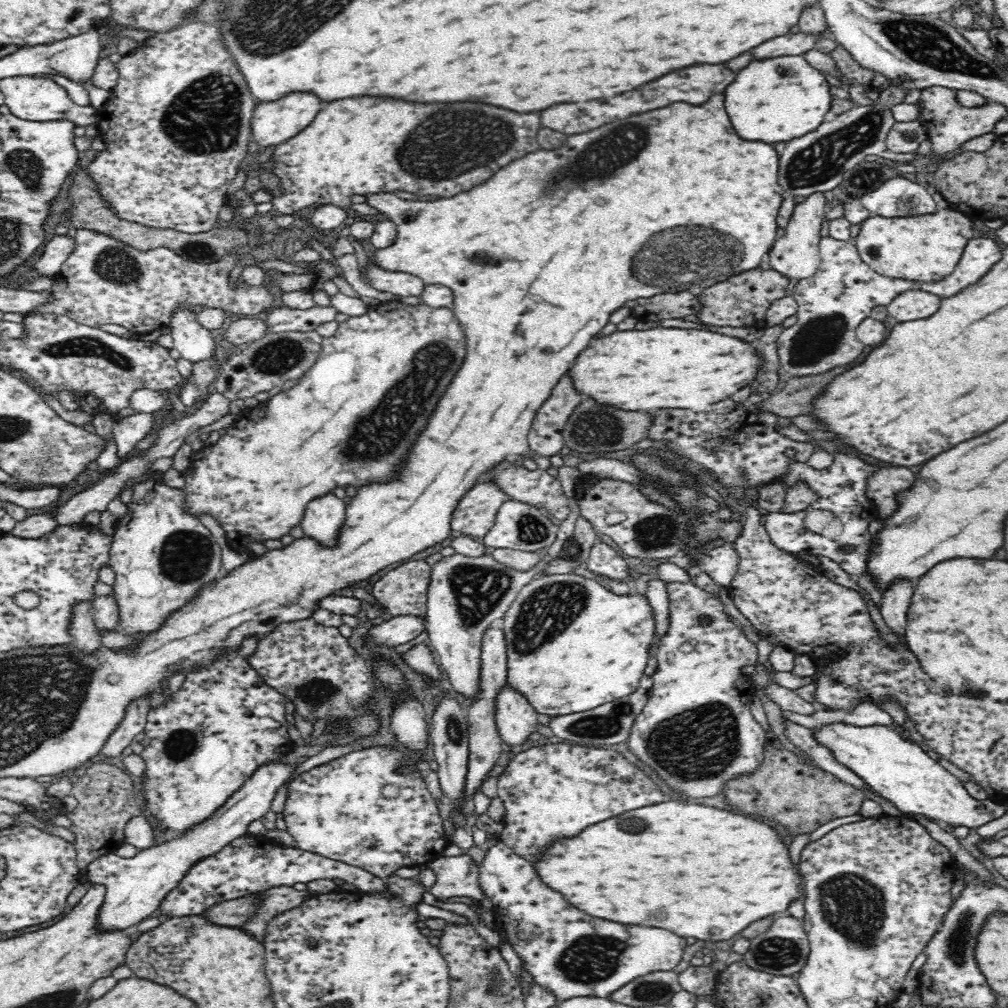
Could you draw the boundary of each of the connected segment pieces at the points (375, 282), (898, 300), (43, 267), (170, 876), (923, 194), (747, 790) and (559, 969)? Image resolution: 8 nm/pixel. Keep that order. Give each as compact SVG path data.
M368 260L363 277L371 286L382 292L392 292L399 299L411 296L421 296L425 291L425 285L421 279L406 273L394 273L379 271L378 268L371 266Z
M910 290L895 296L894 300L887 304L887 311L898 322L908 322L908 320L920 320L932 316L938 310L938 306L940 306L938 296L922 290Z
M68 234L54 235L44 246L44 254L34 264L34 270L46 277L58 275L62 264L74 250L74 246L75 239Z
M283 761L258 768L252 778L248 779L212 816L194 824L186 832L159 846L141 849L134 858L120 858L116 854L101 856L85 870L85 880L101 884L106 893L104 907L101 908L101 928L130 928L140 920L155 914L162 901L173 891L189 870L201 860L209 859L221 852L226 845L242 836L247 836L248 826L254 820L262 818L270 811L274 792L290 776L295 765Z
M906 175L886 181L878 190L864 194L861 201L872 216L900 218L938 212L926 187Z
M768 741L766 760L761 770L749 778L738 779L725 788L725 802L736 806L746 814L758 814L764 819L778 820L780 824L794 828L794 834L809 834L822 824L860 813L860 805L865 793L853 785L839 781L833 774L818 766L800 763L800 756L787 749L773 747Z
M498 841L485 852L479 867L479 885L486 897L493 902L493 930L512 946L512 950L518 954L521 962L524 962L524 970L532 976L533 982L543 990L550 991L550 995L554 995L556 1004L578 997L608 999L613 992L625 987L629 982L653 972L672 970L682 960L682 952L686 948L684 938L664 928L618 924L588 916L586 912L568 904L560 892L544 884L532 864L518 856L502 841Z

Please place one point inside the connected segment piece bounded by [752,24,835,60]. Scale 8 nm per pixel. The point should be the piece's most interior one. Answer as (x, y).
(796, 42)

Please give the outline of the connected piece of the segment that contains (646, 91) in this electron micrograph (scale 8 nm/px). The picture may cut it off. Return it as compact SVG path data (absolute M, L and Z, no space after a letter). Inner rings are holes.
M696 64L696 66L690 66L690 68L682 68L682 70L676 70L676 72L670 72L654 82L648 82L632 92L626 92L624 98L620 98L616 102L614 108L614 118L628 118L632 114L642 114L642 112L650 112L650 110L656 110L656 108L664 108L668 104L674 104L674 102L688 102L688 104L704 104L706 100L710 100L710 96L714 94L720 94L724 92L724 88L734 80L736 72L728 70L726 66L718 66L718 64Z

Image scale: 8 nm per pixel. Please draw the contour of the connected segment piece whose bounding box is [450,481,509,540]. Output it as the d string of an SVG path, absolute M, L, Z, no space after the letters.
M480 481L467 489L454 506L451 530L482 540L484 534L492 528L500 504L508 499L508 495L502 494L494 484Z

